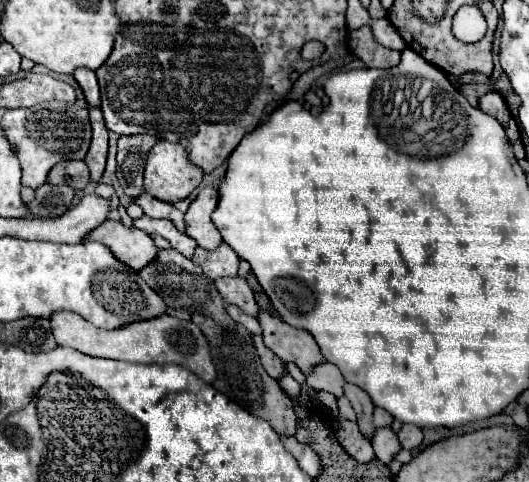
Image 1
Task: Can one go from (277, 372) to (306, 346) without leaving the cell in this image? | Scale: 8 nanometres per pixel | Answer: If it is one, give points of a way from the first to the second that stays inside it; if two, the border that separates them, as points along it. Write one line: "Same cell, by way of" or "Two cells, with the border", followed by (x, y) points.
Two cells, with the border (262, 335), (262, 337), (264, 338), (264, 343), (284, 363), (286, 363)

